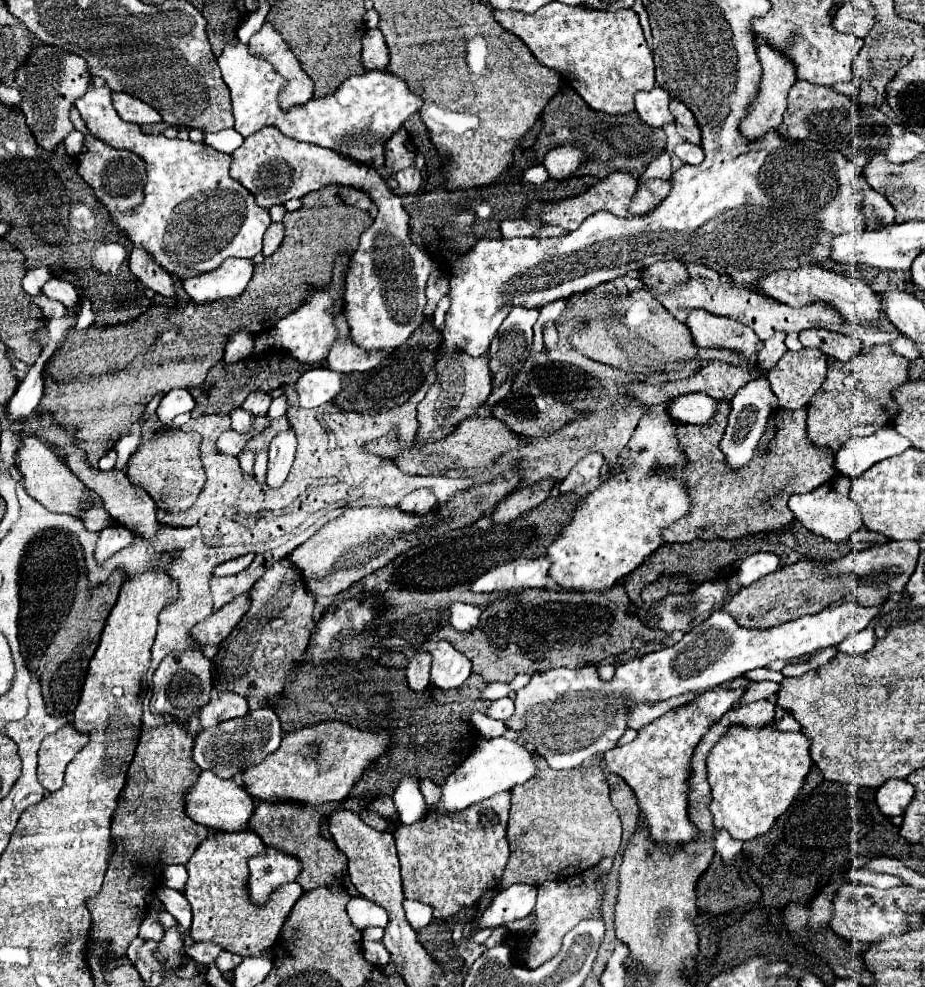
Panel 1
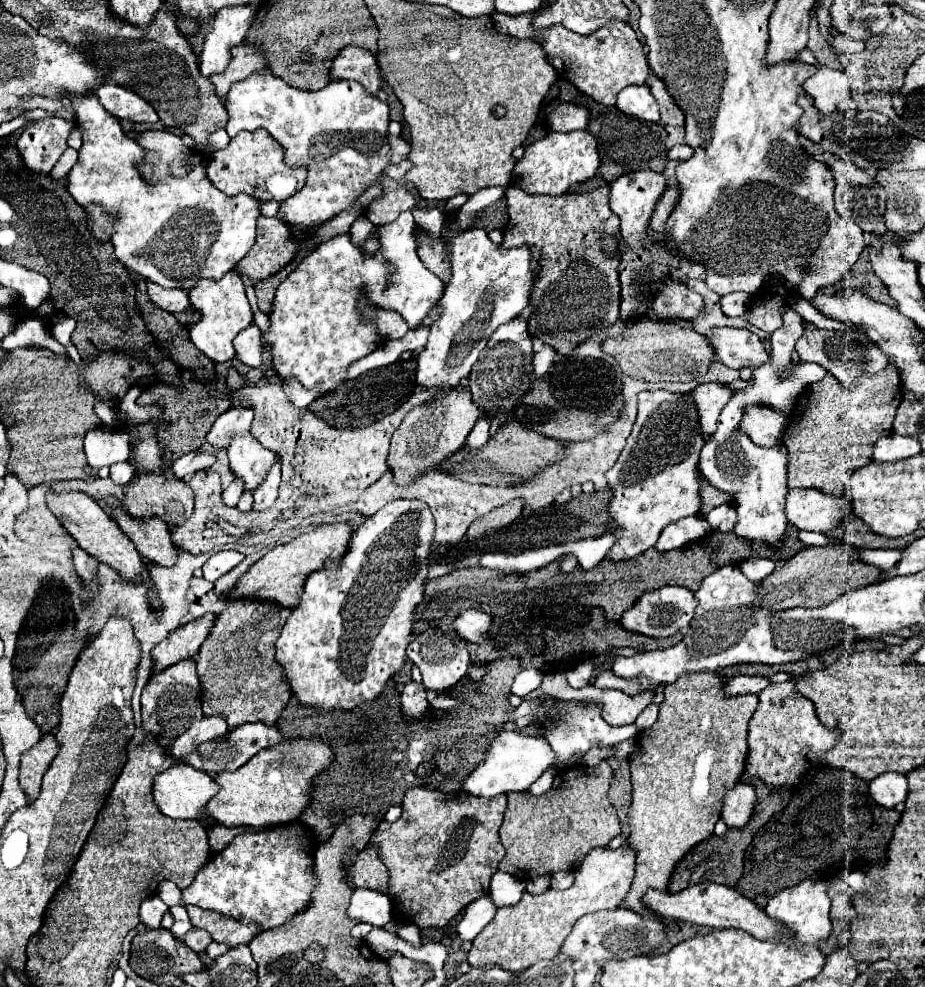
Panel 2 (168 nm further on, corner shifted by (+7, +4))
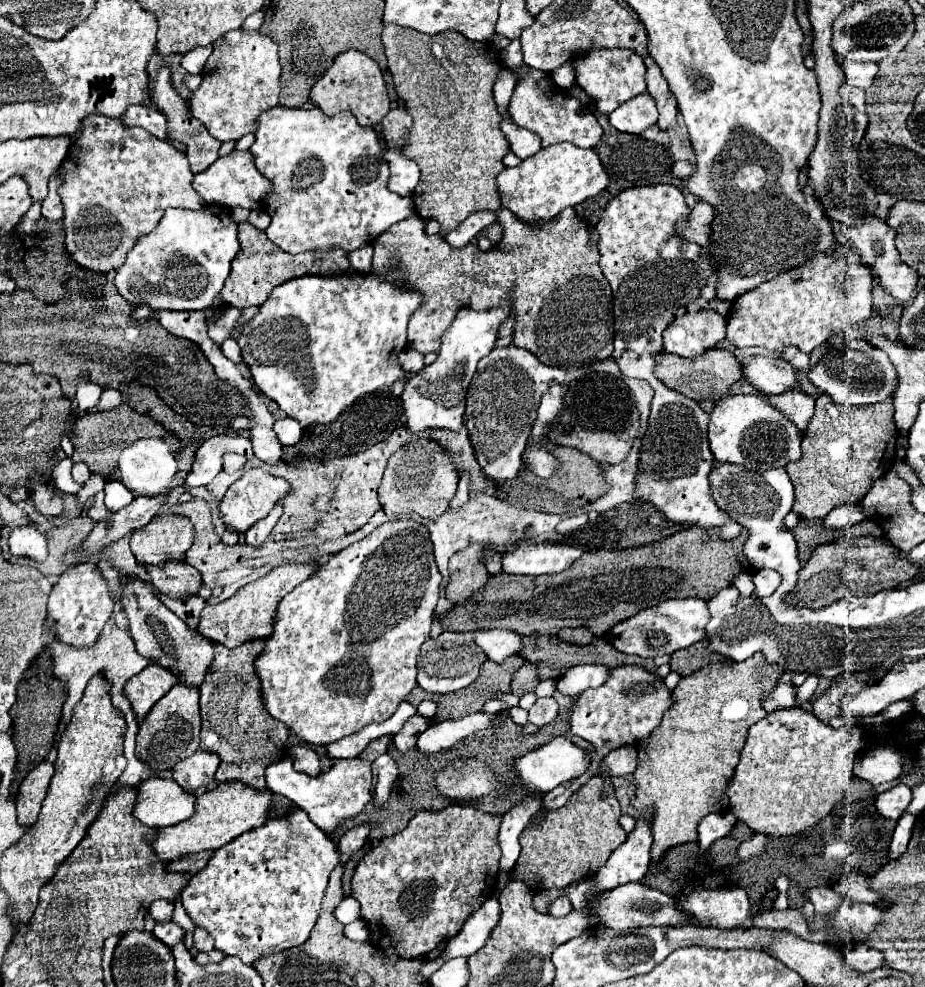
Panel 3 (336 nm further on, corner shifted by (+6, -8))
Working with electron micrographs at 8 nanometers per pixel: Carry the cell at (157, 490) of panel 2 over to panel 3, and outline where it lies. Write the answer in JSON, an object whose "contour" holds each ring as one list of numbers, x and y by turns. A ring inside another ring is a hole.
{"contour":[[163,515,153,517,145,527,131,533,131,551,139,563,161,565,167,559,183,559,183,553,193,543,193,525,183,515]]}

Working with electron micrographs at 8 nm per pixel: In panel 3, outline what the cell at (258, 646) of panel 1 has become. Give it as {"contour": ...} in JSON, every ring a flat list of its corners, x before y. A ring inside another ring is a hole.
{"contour":[[251,639,241,647,229,649,221,643,213,645,213,663,199,687,201,693,201,749,219,755,221,765,215,773,219,783,243,781,255,789,265,789,265,767,285,755,289,729,265,711,261,699,261,681,257,679,255,661,267,639]]}

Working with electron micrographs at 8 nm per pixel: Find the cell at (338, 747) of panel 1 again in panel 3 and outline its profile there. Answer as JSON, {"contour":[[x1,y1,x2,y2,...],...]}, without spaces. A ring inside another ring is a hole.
{"contour":[[221,783,211,791,205,791,197,797,197,815,171,825,161,827,157,831,157,839,153,849,157,857,165,861,175,861,181,855,199,853,205,849,219,849,229,841,237,839,241,833,247,833,259,825,263,825,269,817,269,809,273,805,273,791,253,791,253,787,245,787,245,783]]}

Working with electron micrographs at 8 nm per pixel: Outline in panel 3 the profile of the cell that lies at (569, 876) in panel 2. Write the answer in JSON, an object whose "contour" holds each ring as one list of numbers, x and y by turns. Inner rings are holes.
{"contour":[[561,895,559,899,553,901,553,905,549,907,549,913,551,915,567,915,571,911,571,903,569,903,569,897,567,895]]}

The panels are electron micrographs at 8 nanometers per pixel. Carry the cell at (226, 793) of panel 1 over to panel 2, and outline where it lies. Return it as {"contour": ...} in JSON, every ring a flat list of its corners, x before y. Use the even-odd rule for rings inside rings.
{"contour":[[176,763,170,769,166,769,154,777,152,797,154,797,154,803,158,805,160,813,164,813,172,819,202,819,202,815,204,815,202,807,212,799,212,795,216,795,216,791,218,791,218,787,208,773,198,771,188,763]]}

